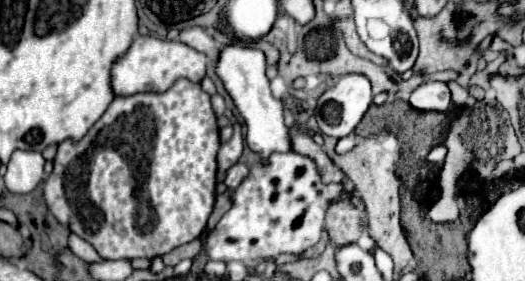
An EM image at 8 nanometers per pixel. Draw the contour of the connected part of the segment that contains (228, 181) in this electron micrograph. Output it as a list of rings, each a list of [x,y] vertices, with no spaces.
[[[235,163],[235,165],[227,171],[227,177],[225,177],[223,183],[227,185],[229,191],[233,191],[233,189],[237,189],[237,185],[241,185],[241,181],[243,181],[247,175],[249,175],[249,167],[243,165],[243,163]]]

